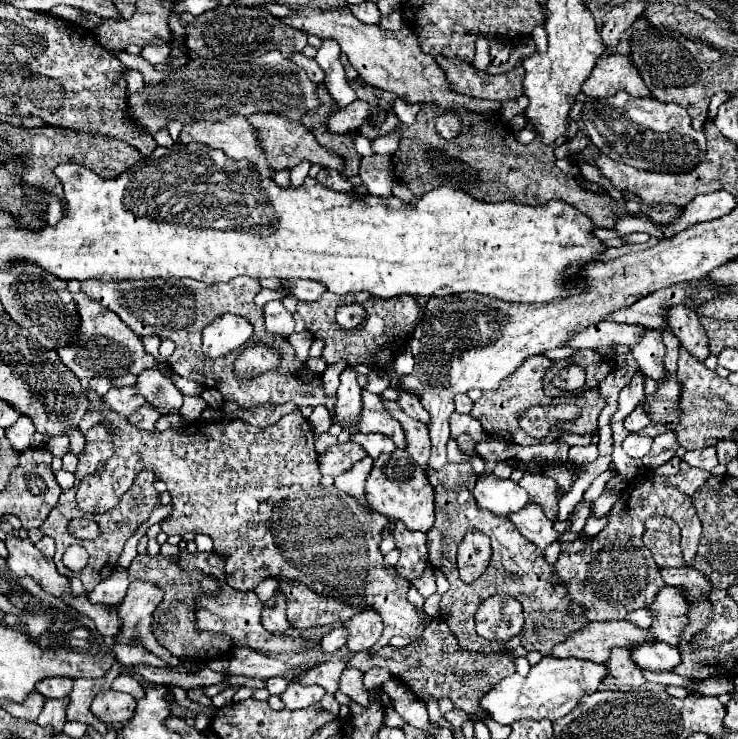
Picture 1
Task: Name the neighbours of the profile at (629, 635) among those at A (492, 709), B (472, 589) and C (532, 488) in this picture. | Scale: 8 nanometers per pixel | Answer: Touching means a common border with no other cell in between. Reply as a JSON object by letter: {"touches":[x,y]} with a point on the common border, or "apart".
{"A":{"touches":[577,658]},"B":{"touches":[568,635]},"C":"apart"}

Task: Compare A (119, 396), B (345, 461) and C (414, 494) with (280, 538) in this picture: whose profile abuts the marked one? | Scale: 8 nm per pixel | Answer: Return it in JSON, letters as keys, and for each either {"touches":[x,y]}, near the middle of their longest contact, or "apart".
{"A":{"touches":[112,410]},"B":{"touches":[317,466]},"C":{"touches":[381,513]}}

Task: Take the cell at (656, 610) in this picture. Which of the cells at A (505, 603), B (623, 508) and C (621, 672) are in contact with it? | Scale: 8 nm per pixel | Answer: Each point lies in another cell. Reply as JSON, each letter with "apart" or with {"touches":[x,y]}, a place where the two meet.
{"A":"apart","B":{"touches":[654,596]},"C":"apart"}

